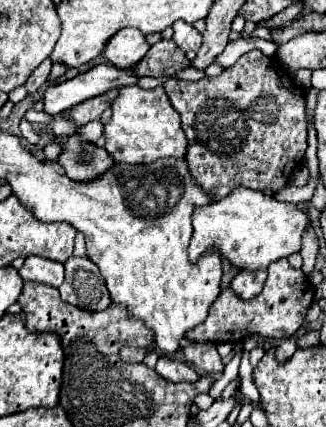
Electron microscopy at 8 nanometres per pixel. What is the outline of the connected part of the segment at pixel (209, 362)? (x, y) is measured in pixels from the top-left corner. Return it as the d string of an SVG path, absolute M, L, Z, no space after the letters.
M199 343L199 345L187 345L183 347L183 353L189 363L193 363L197 369L219 375L225 365L221 361L221 355L217 355L217 347L213 343Z

